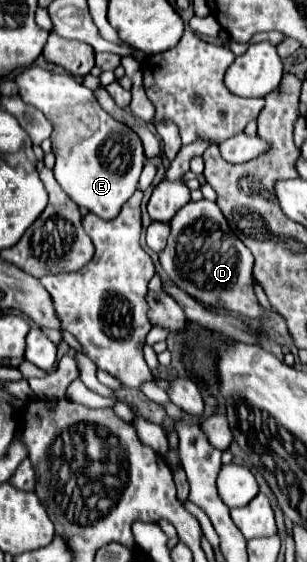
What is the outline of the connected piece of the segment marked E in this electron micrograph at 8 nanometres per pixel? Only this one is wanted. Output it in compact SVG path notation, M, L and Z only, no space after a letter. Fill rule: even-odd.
M27 67L17 75L19 97L37 107L53 125L51 145L55 153L55 179L61 189L87 211L113 219L121 205L135 193L145 163L143 143L135 131L101 109L91 89L83 87L69 73L53 73L41 67ZM85 131L93 131L85 137Z

